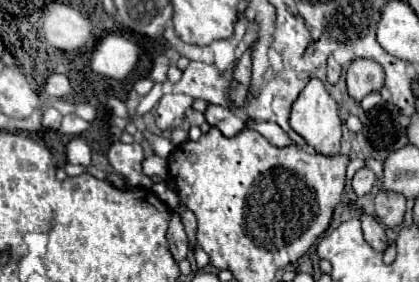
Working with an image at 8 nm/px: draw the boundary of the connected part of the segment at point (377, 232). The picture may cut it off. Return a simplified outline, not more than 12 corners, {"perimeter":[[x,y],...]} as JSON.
{"perimeter":[[363,216],[363,234],[369,246],[385,252],[389,240],[375,218]]}

